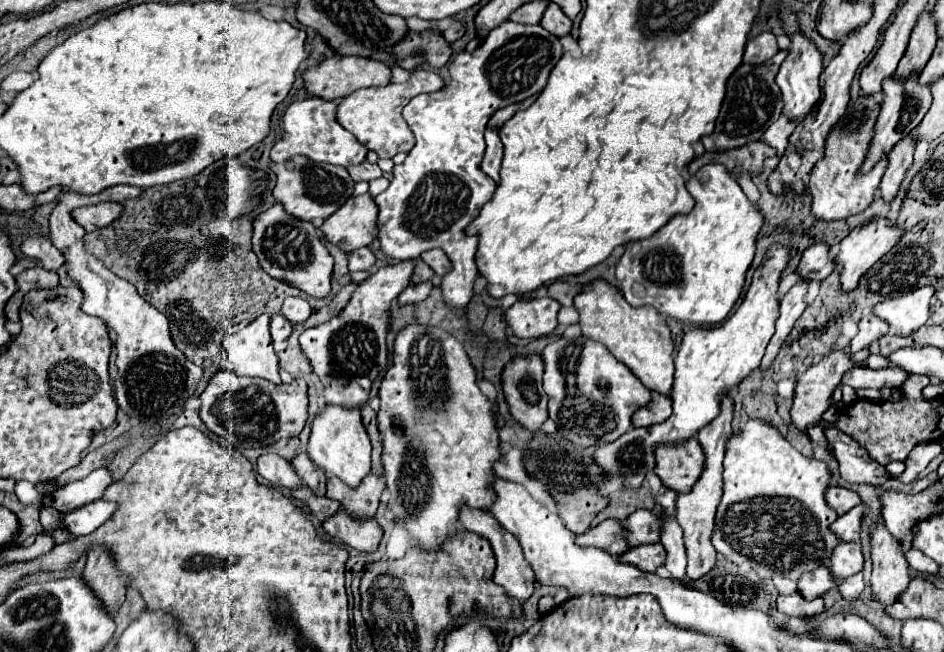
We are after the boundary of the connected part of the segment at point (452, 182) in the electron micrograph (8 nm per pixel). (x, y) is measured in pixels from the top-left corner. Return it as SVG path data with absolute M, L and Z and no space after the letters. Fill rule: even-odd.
M505 20L501 26L489 32L483 44L475 52L459 52L453 62L449 64L451 82L431 94L415 96L405 108L403 118L407 120L409 128L415 134L415 146L407 154L401 166L393 168L391 184L385 192L375 196L375 204L379 208L379 242L385 256L395 260L417 258L421 252L431 248L441 248L447 258L451 260L451 270L441 276L439 288L447 308L457 314L467 314L467 306L475 294L475 280L477 280L477 266L475 266L475 252L477 252L477 238L465 236L465 226L471 224L477 214L481 212L483 204L493 196L497 184L479 168L485 152L483 130L487 128L489 118L503 106L513 102L521 102L533 94L539 94L553 66L559 62L563 50L557 36L551 36L541 26L525 26Z

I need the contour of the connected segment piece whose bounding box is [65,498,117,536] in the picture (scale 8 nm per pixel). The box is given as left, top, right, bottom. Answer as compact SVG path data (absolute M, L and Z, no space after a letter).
M99 498L83 508L77 508L67 514L65 524L67 530L75 536L87 536L95 532L107 518L111 518L111 512L115 512L115 502L109 502L105 498Z

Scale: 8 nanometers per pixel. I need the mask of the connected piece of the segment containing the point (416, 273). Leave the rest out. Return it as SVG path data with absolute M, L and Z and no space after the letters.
M417 260L415 270L413 270L413 276L411 276L411 282L413 282L413 284L419 284L419 282L429 280L429 278L433 278L433 276L435 276L435 274L431 272L431 268L427 268L427 264L423 264L423 260Z

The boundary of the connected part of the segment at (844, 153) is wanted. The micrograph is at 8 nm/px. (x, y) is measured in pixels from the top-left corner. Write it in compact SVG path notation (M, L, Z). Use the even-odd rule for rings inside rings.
M875 94L875 96L861 96L861 100L851 102L843 118L827 134L825 156L813 166L811 182L809 182L809 190L813 194L813 214L817 218L821 220L849 218L853 214L863 212L873 202L873 196L879 190L881 176L887 168L887 154L881 156L881 160L873 166L871 172L861 174L859 168L863 166L869 154L869 148L871 148L871 140L875 134L875 122L881 110L881 100L883 96Z

